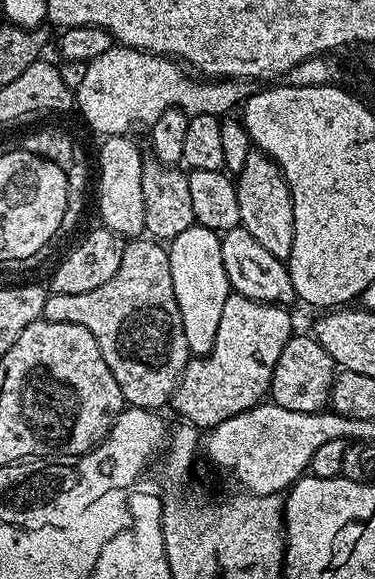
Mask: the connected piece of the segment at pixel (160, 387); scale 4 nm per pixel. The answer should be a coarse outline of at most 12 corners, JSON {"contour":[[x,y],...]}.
{"contour":[[136,237],[90,293],[49,294],[125,404],[169,402],[190,352],[168,248]]}

